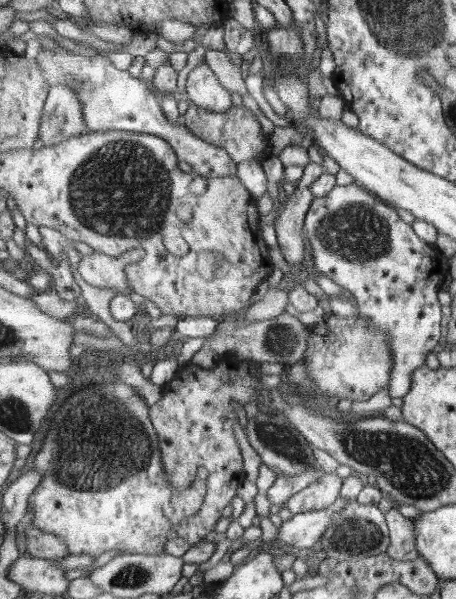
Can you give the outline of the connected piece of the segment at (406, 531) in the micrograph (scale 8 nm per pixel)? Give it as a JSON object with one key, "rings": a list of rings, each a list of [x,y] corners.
{"rings":[[[394,505],[386,513],[386,521],[390,529],[390,546],[387,551],[389,556],[404,562],[421,558],[414,519],[401,515],[397,505]]]}

